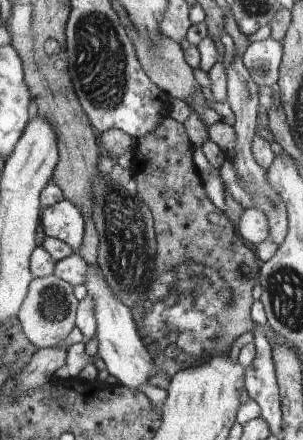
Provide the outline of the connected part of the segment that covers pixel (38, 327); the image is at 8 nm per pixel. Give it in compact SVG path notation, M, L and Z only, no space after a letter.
M53 274L32 281L18 317L25 336L37 349L41 349L57 346L69 336L69 332L75 328L75 312L79 311L77 298L73 296L73 286Z

